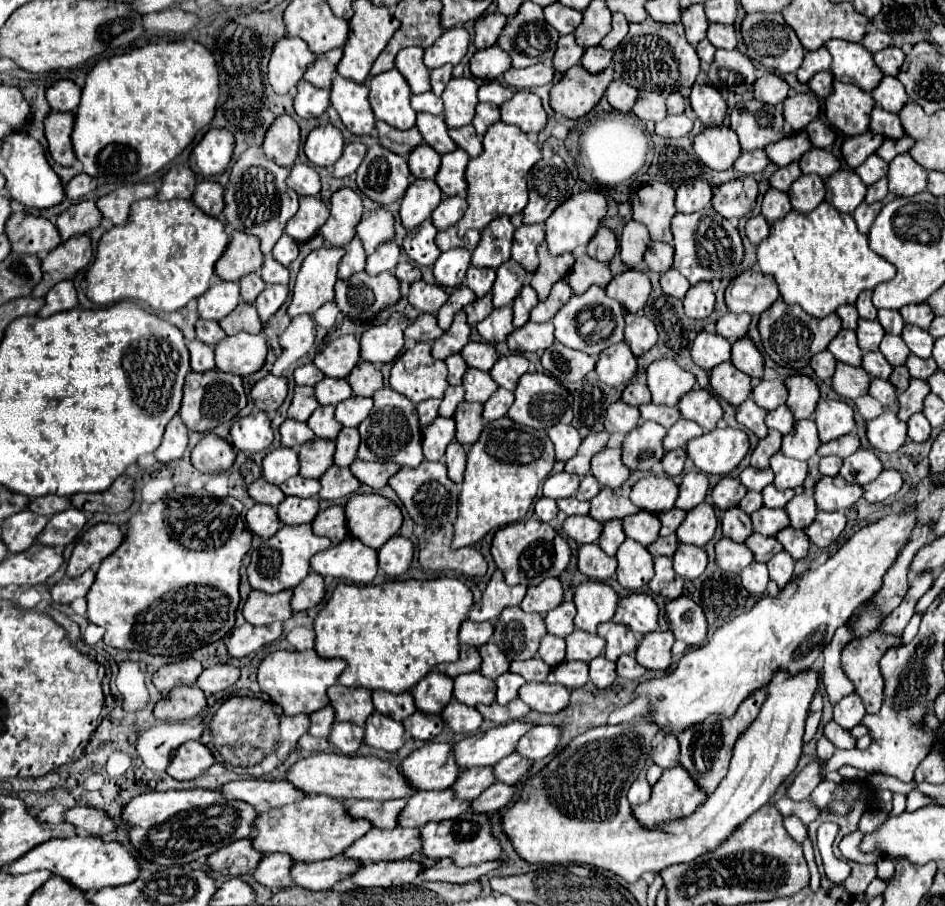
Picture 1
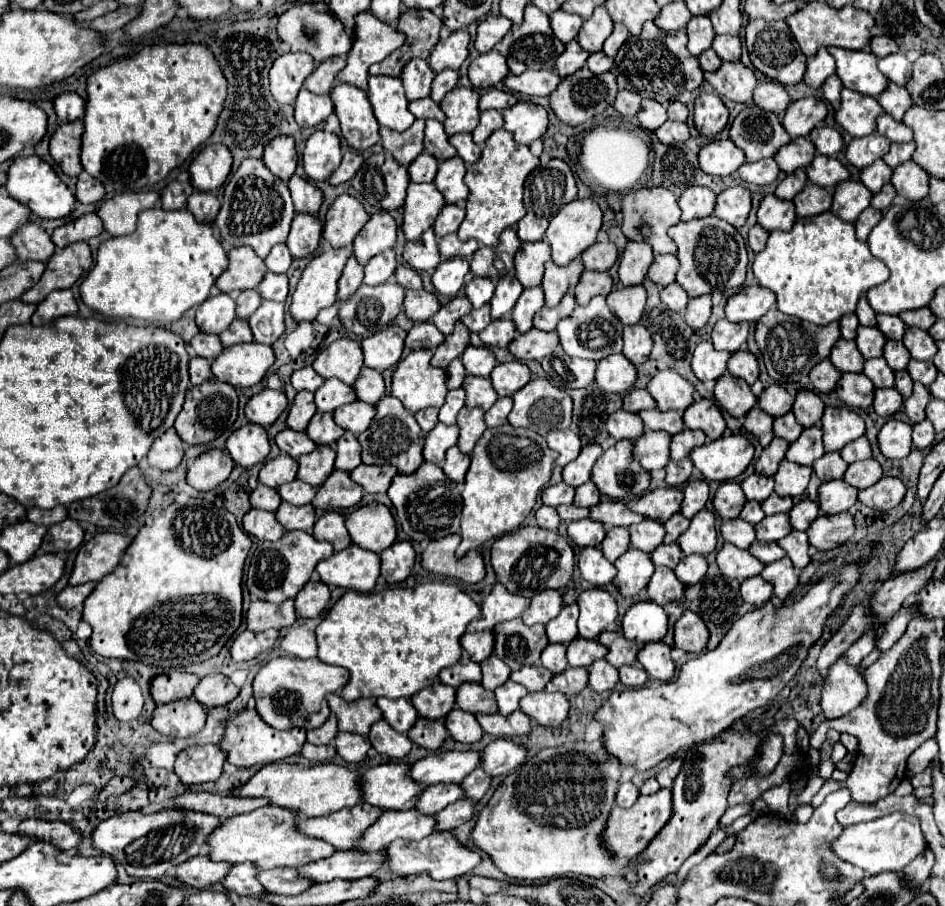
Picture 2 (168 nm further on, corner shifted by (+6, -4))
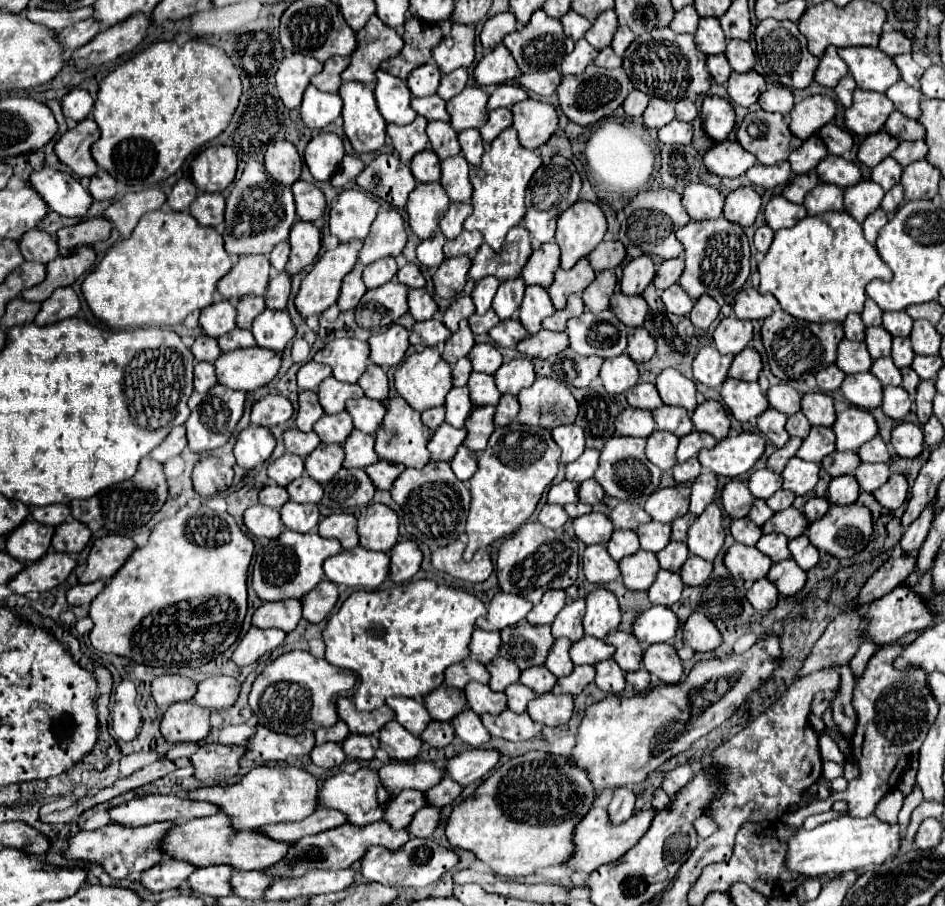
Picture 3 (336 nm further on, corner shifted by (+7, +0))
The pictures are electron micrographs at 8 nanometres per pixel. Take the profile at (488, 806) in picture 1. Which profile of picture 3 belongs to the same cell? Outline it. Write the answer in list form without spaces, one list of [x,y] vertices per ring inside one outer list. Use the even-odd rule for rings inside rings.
[[[422,807],[420,811],[416,811],[412,821],[408,823],[406,831],[412,837],[432,837],[432,831],[436,829],[438,821],[440,821],[440,809],[438,807]]]

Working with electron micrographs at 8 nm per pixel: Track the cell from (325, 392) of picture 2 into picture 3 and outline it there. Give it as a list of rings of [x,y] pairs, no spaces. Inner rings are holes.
[[[328,377],[318,389],[318,397],[326,413],[340,413],[344,411],[344,403],[348,399],[360,399],[364,397],[364,391],[360,389],[360,385],[342,383],[334,377]]]

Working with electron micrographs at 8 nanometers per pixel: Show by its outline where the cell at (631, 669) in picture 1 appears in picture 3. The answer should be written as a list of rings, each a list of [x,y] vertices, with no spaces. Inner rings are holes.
[[[642,667],[642,669],[638,669],[638,671],[626,673],[626,681],[628,681],[628,685],[632,685],[632,689],[636,689],[636,691],[646,691],[648,685],[650,685],[650,673]]]

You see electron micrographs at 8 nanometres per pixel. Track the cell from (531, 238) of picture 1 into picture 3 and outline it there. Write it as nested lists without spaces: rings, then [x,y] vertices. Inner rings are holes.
[[[544,243],[530,255],[522,271],[522,279],[526,285],[550,287],[558,267],[560,267],[560,247],[556,243]]]

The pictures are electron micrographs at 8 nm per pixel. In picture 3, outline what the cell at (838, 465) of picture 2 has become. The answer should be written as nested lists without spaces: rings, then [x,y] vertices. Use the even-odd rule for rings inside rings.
[[[834,451],[832,455],[828,455],[820,467],[824,471],[828,471],[832,477],[840,477],[840,475],[846,475],[846,473],[854,473],[856,467],[860,465],[860,457],[858,453],[854,451],[846,451],[846,453],[840,453],[840,451]]]

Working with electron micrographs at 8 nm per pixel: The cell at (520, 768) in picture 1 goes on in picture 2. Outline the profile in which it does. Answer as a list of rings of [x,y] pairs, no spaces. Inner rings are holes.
[[[479,767],[479,769],[475,769],[471,775],[467,775],[467,779],[463,779],[463,789],[467,791],[467,795],[465,797],[469,797],[469,799],[475,799],[475,801],[479,801],[485,793],[487,793],[487,789],[491,787],[491,775],[487,775],[485,771],[483,771],[483,767]]]

